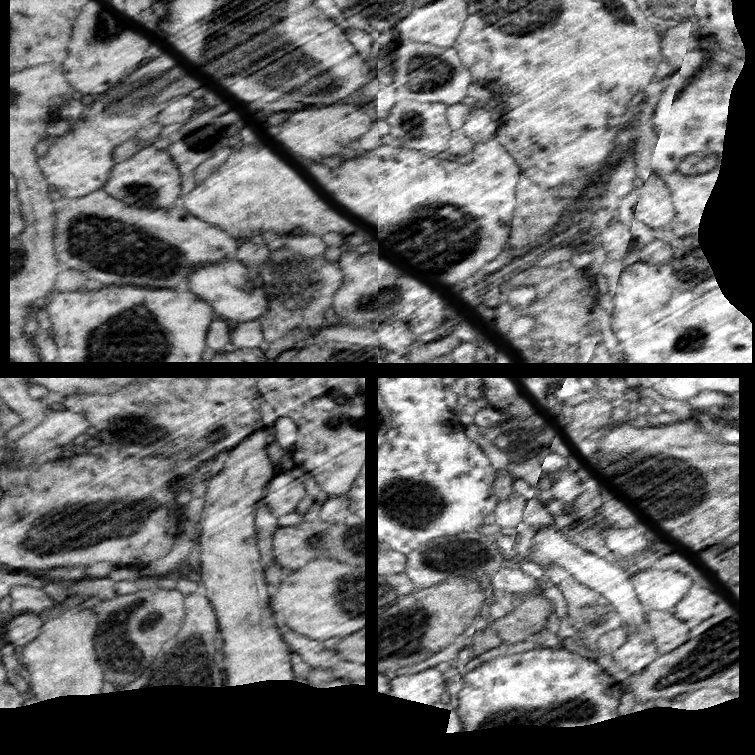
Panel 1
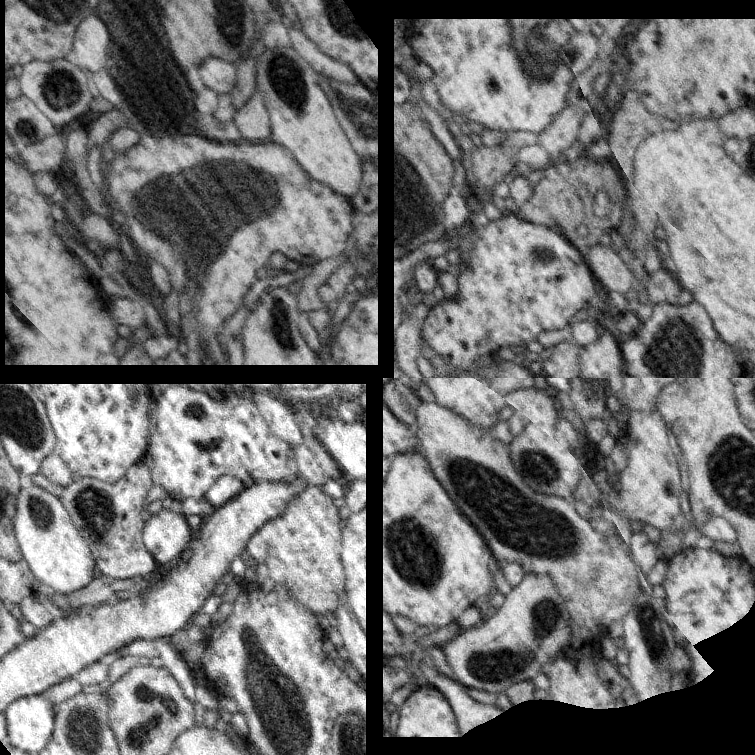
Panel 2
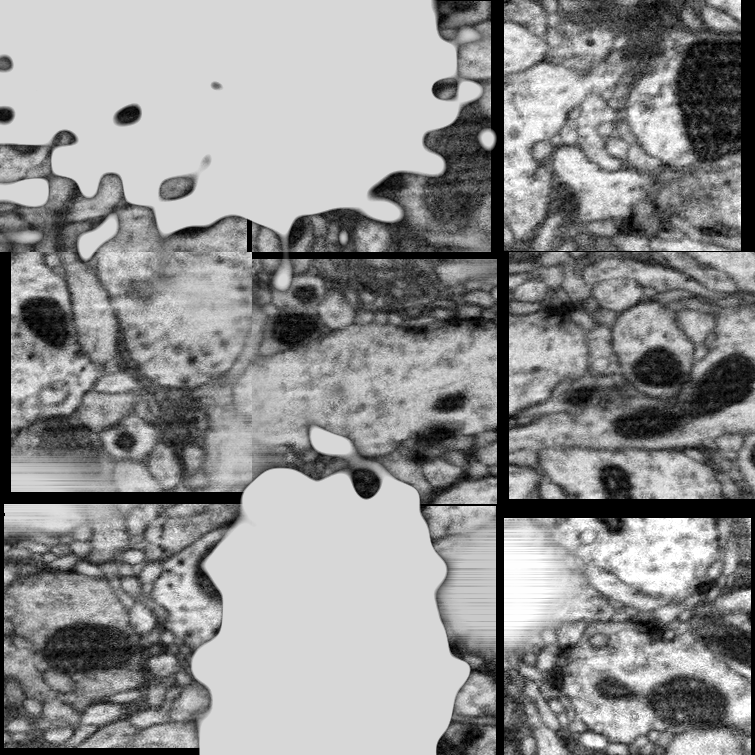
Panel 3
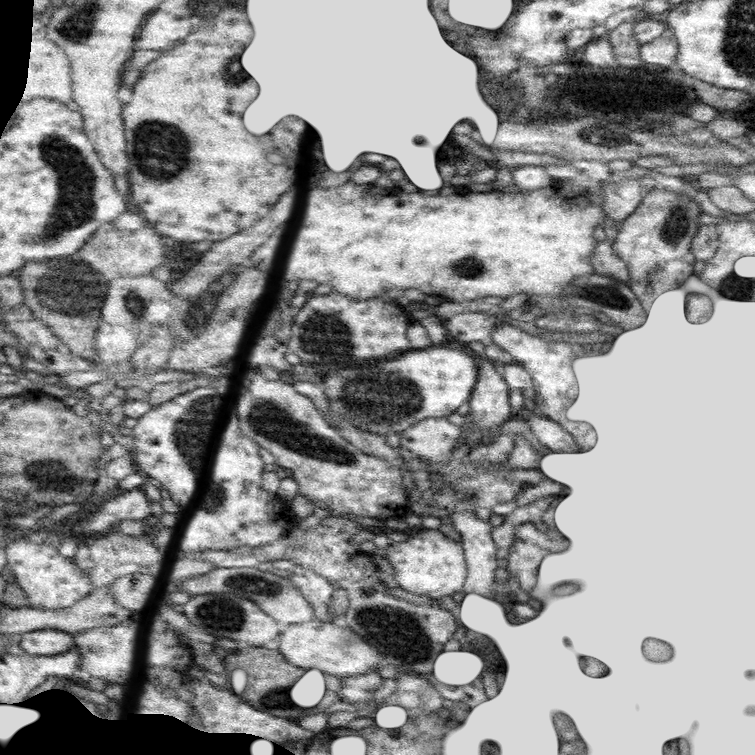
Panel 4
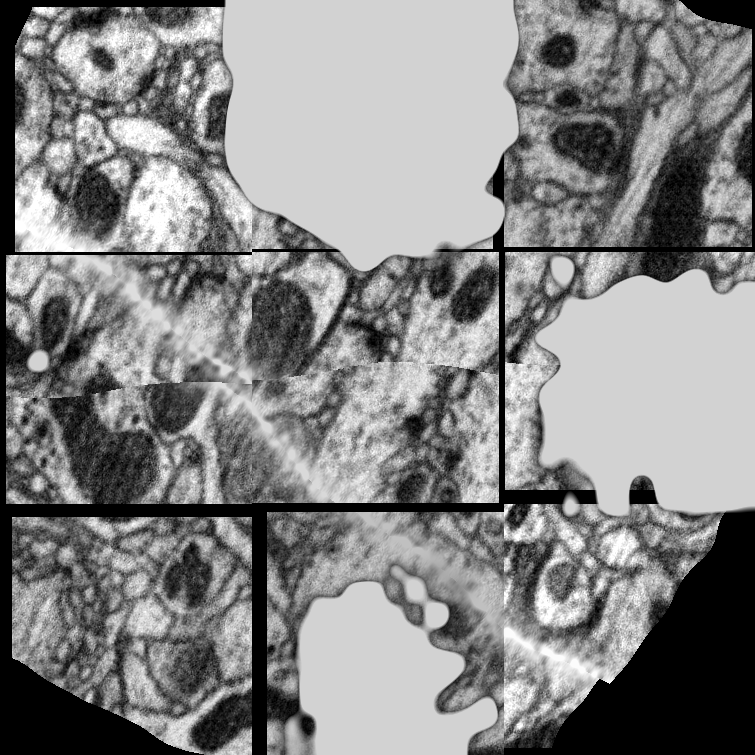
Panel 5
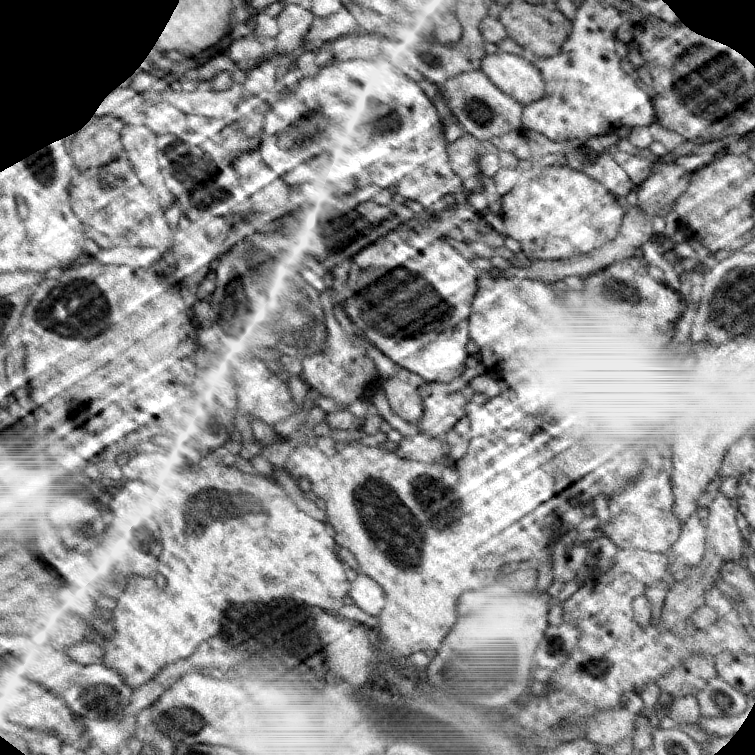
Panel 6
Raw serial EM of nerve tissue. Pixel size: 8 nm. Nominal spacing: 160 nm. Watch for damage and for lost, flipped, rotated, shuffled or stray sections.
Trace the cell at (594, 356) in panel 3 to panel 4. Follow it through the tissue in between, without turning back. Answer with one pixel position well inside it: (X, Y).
(605, 260)

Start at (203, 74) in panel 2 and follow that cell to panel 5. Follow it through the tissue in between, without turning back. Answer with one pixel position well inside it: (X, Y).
(614, 546)

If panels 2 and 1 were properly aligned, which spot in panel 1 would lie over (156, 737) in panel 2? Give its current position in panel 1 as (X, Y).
(128, 639)

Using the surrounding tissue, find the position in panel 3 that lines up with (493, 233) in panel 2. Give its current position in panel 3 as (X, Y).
(182, 582)

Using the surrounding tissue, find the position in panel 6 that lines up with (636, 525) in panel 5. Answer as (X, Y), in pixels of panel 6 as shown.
(100, 638)

